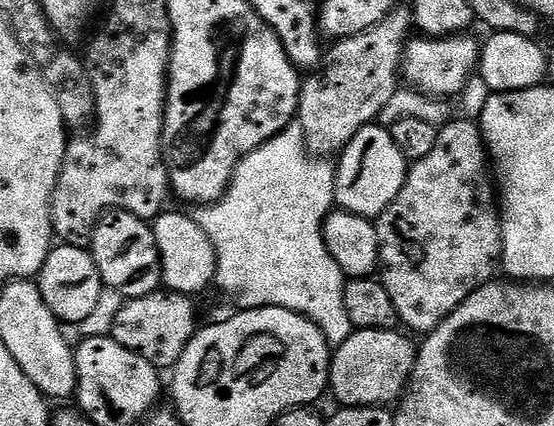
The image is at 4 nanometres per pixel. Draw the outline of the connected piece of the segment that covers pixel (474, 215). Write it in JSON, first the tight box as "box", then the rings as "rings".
{"box":[375,118,503,336],"rings":[[[457,118],[439,126],[437,145],[433,148],[433,152],[429,152],[425,160],[410,163],[405,184],[401,192],[397,192],[397,200],[393,200],[393,204],[389,204],[389,208],[385,208],[383,215],[375,222],[383,287],[393,300],[393,308],[397,308],[400,323],[404,327],[407,325],[409,329],[416,330],[419,336],[426,336],[437,329],[470,294],[477,292],[482,286],[492,281],[503,261],[503,225],[499,219],[497,190],[493,185],[492,175],[489,173],[489,155],[486,146],[483,145],[483,131],[479,129],[478,121],[466,122],[463,118]]]}

